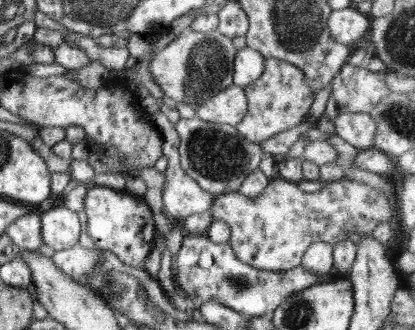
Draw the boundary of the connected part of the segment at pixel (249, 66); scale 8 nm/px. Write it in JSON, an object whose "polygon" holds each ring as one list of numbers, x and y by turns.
{"polygon":[[249,46,237,50,233,63,232,84,246,87,255,82,265,70,264,59,258,50]]}

